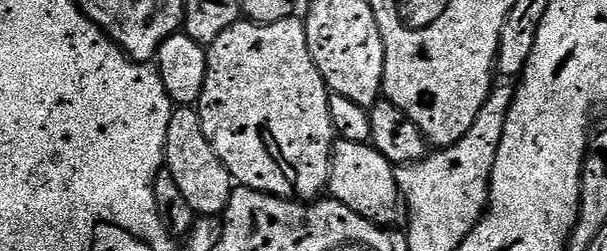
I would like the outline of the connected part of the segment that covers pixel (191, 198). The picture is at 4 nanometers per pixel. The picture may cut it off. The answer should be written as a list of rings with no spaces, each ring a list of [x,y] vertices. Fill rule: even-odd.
[[[190,106],[173,109],[170,128],[166,128],[164,160],[166,173],[174,176],[182,196],[186,196],[190,208],[194,208],[198,216],[223,215],[234,189],[234,179],[226,164],[222,164],[218,152],[214,152],[210,140],[206,140],[199,109]]]

